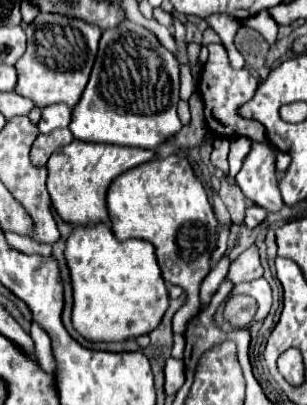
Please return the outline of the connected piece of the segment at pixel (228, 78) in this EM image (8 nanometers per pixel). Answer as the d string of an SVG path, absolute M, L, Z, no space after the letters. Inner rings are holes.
M211 43L207 45L209 49L209 59L203 67L203 77L199 81L199 93L203 97L205 103L205 121L207 121L207 129L215 135L221 137L233 137L233 135L243 135L249 137L253 141L265 143L265 127L261 123L257 123L255 119L245 119L241 117L237 111L243 103L247 103L257 89L257 79L249 73L249 71L233 71L227 59L227 51L221 43Z

